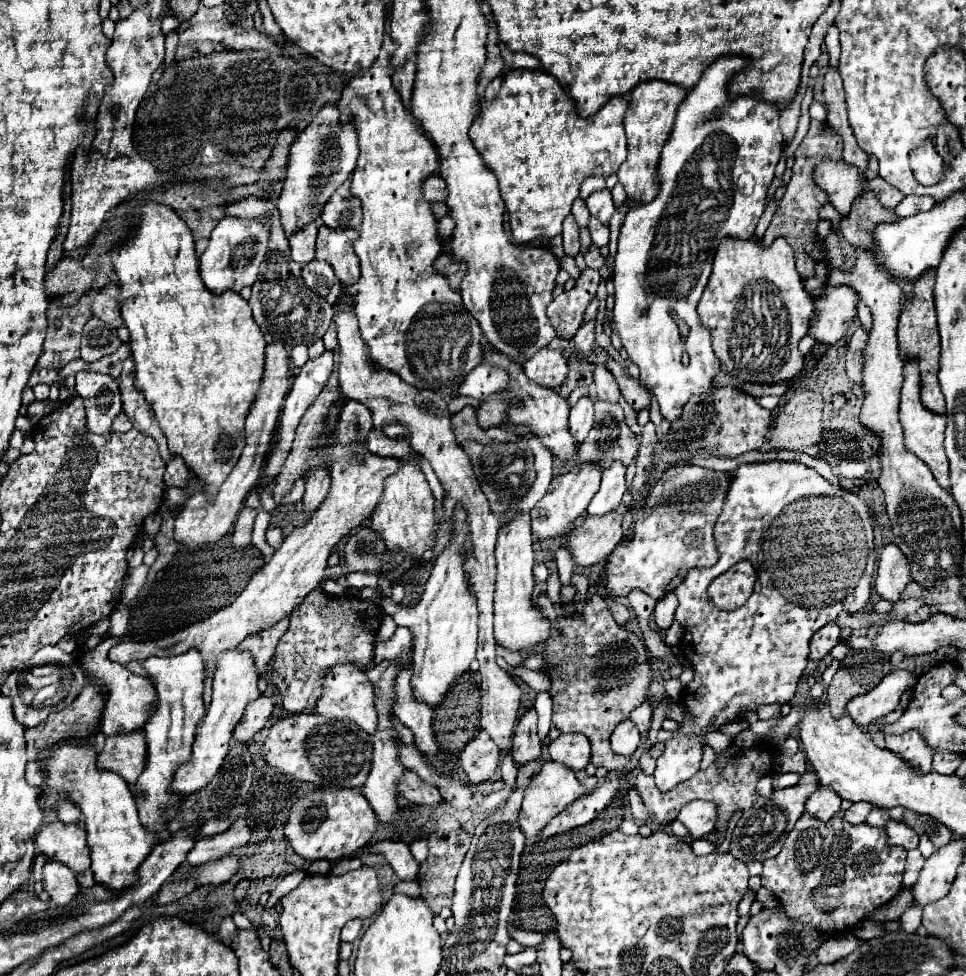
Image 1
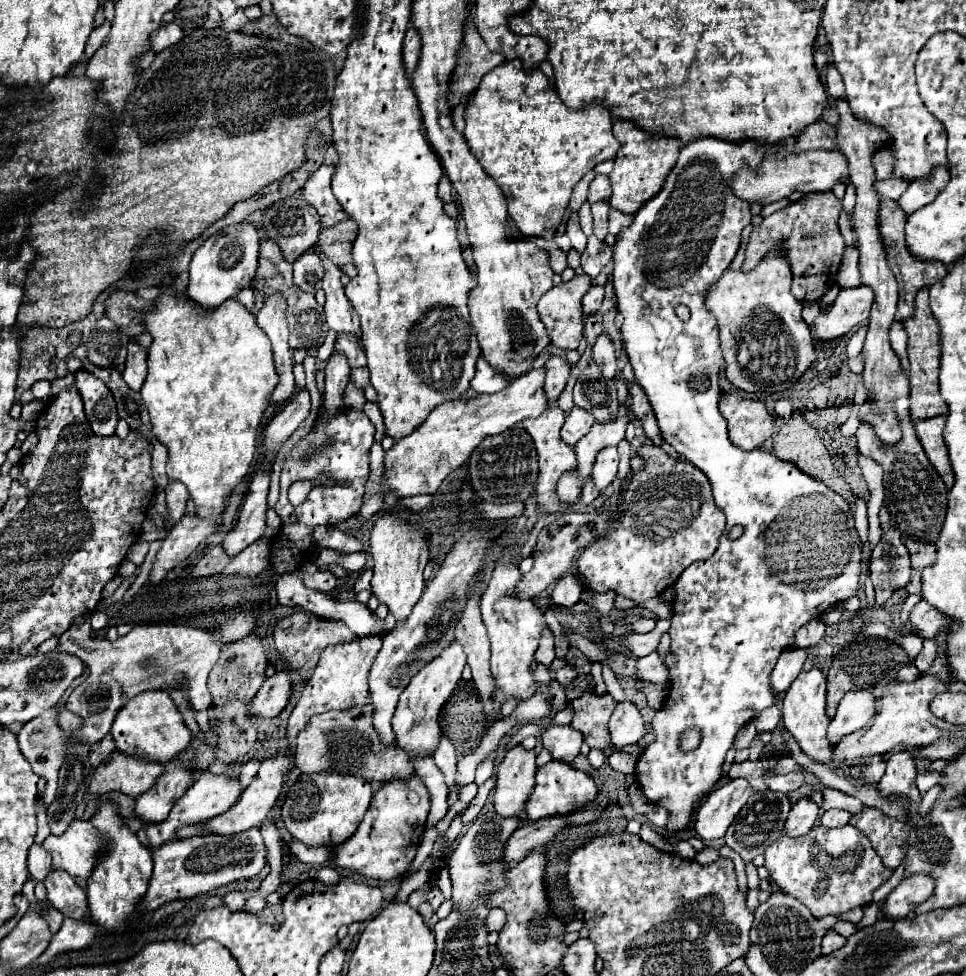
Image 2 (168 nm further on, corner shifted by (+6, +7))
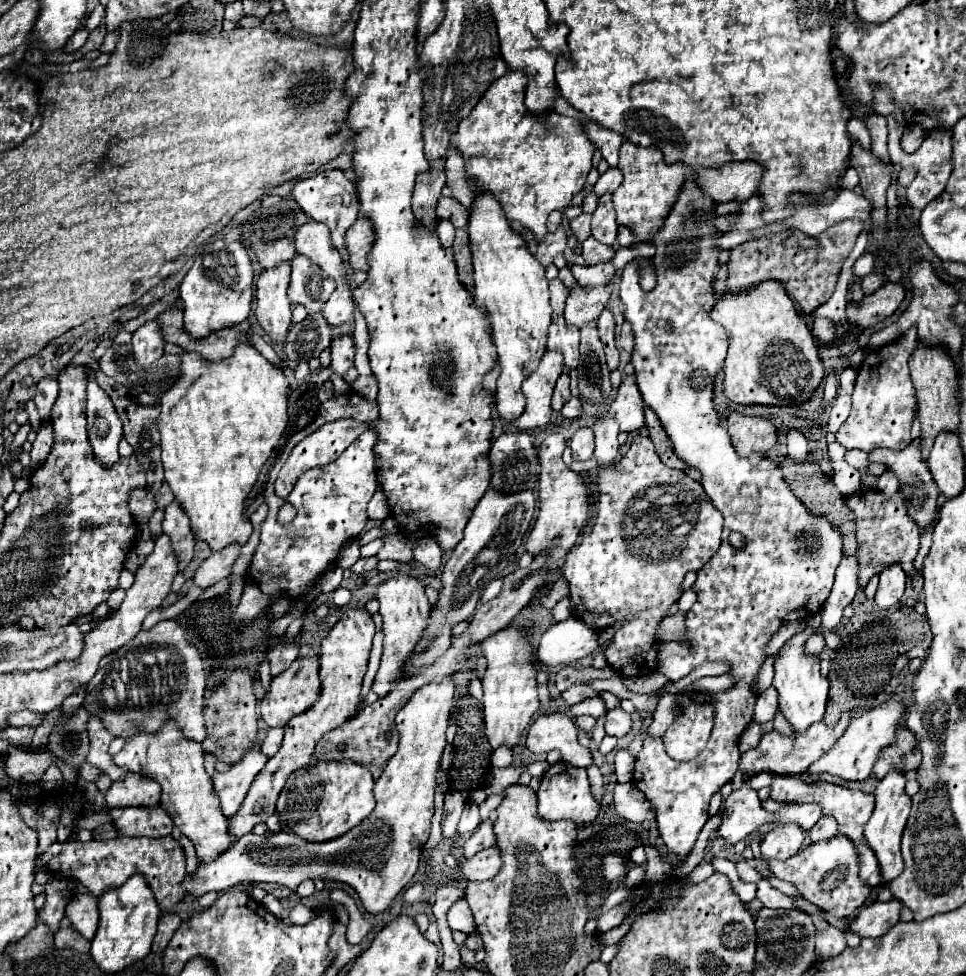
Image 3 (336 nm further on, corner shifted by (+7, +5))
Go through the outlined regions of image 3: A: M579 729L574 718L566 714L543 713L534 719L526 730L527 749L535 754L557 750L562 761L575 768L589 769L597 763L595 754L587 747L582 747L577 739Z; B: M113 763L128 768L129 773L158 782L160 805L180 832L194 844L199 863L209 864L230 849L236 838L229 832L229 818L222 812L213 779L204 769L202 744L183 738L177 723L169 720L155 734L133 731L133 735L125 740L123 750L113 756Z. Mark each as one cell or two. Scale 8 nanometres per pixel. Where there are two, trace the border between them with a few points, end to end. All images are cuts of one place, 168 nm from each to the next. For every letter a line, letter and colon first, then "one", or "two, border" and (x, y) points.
A: one
B: one

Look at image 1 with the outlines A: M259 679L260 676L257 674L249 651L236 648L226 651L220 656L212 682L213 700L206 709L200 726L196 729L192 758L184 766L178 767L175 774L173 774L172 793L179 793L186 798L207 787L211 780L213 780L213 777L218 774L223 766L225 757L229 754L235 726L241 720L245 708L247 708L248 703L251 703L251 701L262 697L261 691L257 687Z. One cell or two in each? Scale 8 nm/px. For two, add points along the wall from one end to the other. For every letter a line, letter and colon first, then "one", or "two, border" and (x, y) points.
A: one

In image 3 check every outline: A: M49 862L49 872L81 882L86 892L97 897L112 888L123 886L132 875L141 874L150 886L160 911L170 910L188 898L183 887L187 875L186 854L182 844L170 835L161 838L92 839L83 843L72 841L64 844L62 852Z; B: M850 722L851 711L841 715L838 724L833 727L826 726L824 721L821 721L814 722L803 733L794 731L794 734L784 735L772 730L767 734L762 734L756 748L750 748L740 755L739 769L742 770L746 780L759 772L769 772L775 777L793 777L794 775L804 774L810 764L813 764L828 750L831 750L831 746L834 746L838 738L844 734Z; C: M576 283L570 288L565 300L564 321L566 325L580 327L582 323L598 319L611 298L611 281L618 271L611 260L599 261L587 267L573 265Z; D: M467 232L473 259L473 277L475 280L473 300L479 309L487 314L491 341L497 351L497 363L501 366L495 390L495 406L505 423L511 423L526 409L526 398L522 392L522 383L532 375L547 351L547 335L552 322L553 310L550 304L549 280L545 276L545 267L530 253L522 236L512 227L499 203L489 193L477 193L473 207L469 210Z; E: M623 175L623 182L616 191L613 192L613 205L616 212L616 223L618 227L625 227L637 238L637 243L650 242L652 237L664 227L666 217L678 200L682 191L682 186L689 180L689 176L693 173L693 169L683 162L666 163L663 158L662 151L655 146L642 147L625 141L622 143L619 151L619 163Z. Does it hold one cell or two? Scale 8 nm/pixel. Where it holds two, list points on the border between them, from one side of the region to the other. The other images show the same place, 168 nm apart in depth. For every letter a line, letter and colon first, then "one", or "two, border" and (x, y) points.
A: one
B: one
C: two, border (576, 281), (585, 286), (610, 282)
D: one
E: one

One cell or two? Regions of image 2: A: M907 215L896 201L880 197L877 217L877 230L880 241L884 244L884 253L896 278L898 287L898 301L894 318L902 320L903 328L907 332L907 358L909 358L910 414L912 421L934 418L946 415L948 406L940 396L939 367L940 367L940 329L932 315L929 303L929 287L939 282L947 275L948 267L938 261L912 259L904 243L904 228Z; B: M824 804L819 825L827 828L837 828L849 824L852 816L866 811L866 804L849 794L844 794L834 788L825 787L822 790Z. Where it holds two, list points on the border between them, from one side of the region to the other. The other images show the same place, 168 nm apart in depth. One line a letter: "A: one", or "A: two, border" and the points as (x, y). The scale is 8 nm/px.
A: two, border (928, 287), (923, 286), (916, 293), (911, 314), (902, 321)
B: two, border (823, 810), (838, 807), (846, 809), (852, 815)

